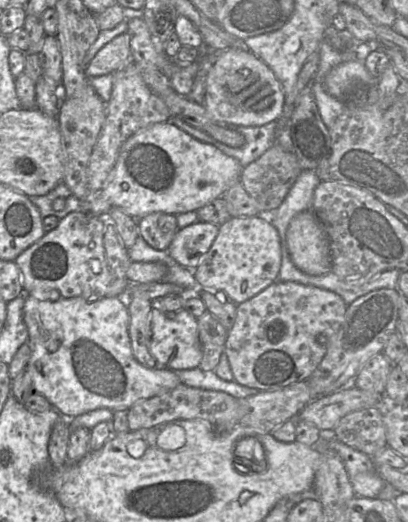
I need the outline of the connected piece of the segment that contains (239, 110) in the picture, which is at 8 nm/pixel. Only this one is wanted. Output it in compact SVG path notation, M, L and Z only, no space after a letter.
M229 48L215 53L215 62L210 66L206 77L203 102L210 121L216 124L262 126L276 121L281 116L284 103L285 94L274 72L250 50Z

